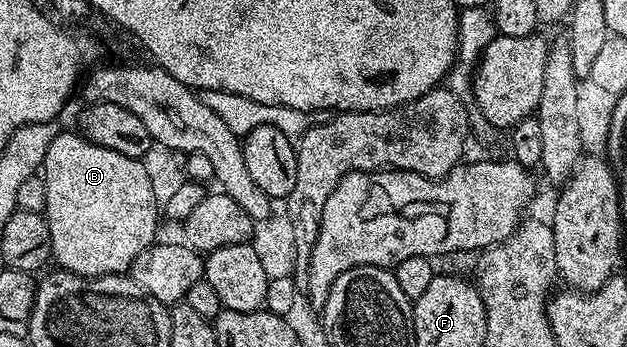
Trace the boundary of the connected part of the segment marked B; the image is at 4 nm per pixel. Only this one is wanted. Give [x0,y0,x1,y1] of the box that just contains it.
[40,129,160,279]

